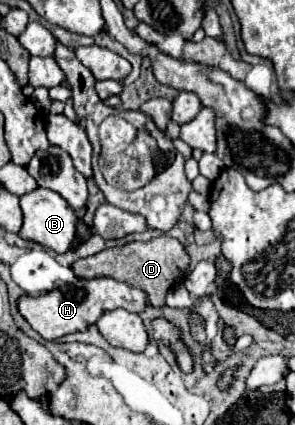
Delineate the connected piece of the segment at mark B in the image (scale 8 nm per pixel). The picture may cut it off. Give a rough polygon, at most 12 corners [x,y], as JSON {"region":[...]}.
{"region":[[38,187],[20,197],[18,235],[66,253],[76,213]]}

